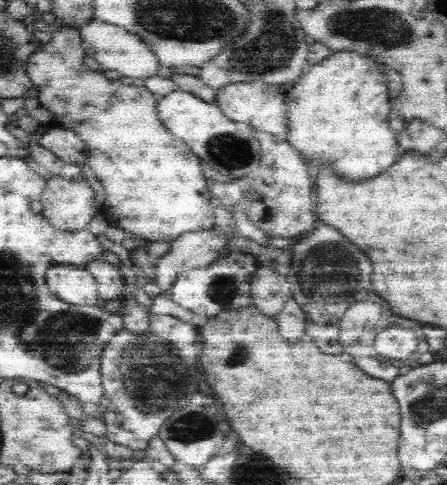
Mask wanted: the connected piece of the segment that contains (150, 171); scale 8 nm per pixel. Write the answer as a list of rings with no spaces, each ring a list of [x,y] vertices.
[[[62,25],[55,34],[55,41],[44,45],[40,52],[30,57],[28,74],[32,78],[33,86],[39,90],[38,99],[40,99],[41,107],[48,109],[54,116],[53,125],[74,129],[78,133],[78,136],[82,138],[86,151],[85,159],[98,179],[97,185],[101,192],[100,203],[106,205],[106,207],[110,207],[110,211],[107,213],[108,220],[114,222],[114,224],[120,224],[120,228],[129,232],[130,236],[138,238],[143,244],[158,243],[158,241],[172,243],[172,241],[178,239],[184,232],[191,232],[192,230],[204,229],[211,226],[214,221],[214,207],[210,203],[210,198],[213,195],[209,192],[208,183],[200,168],[201,160],[190,150],[186,142],[179,141],[179,139],[175,138],[172,132],[166,127],[166,124],[161,121],[159,115],[159,99],[152,95],[144,86],[136,86],[115,75],[109,75],[103,70],[91,70],[83,63],[86,55],[80,42],[79,27],[76,25]]]

